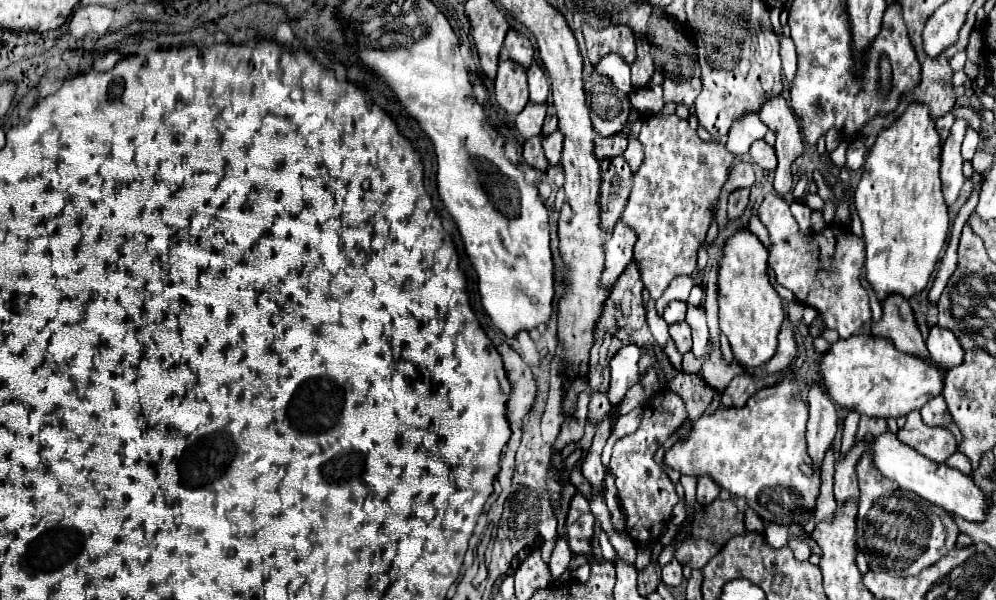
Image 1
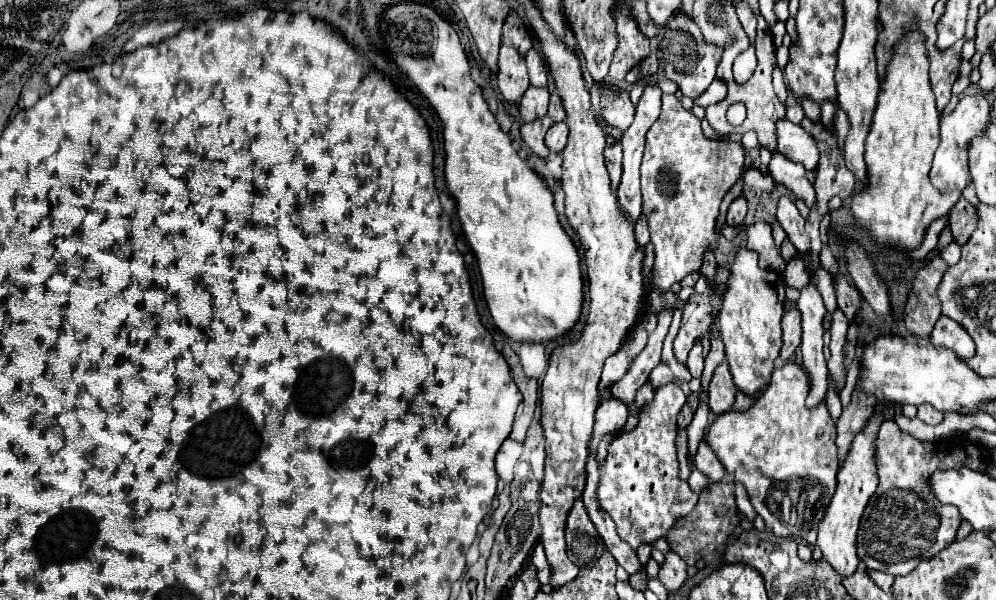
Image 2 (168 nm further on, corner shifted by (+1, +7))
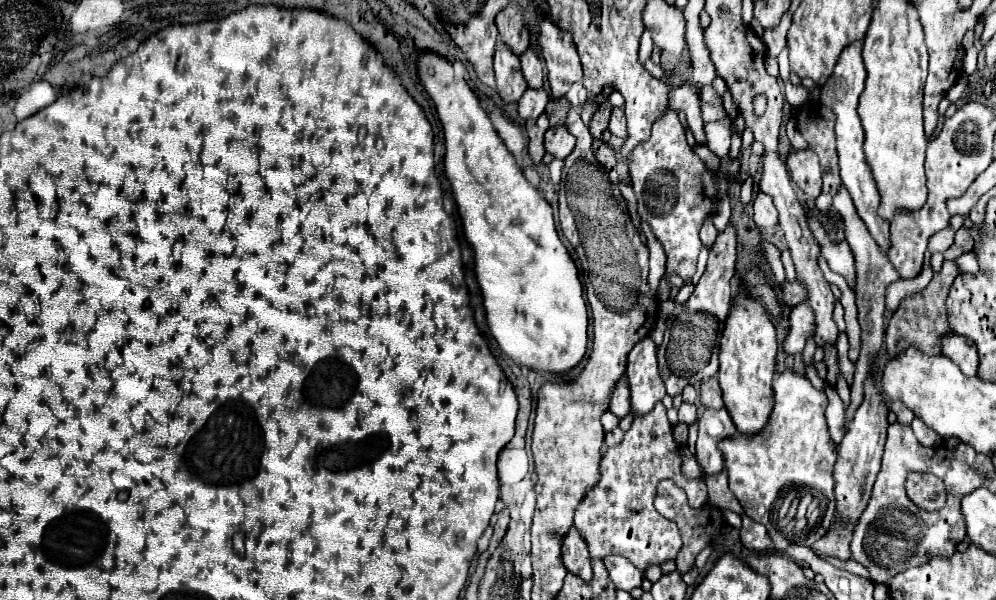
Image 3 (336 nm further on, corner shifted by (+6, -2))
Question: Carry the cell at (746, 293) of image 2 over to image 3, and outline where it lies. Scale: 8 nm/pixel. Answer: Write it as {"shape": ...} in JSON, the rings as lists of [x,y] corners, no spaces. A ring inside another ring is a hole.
{"shape":[[[736,300],[726,318],[720,340],[718,380],[724,394],[724,406],[734,426],[744,436],[754,436],[756,432],[760,432],[774,408],[772,378],[776,370],[776,350],[776,328],[772,320],[768,320],[764,308],[760,308],[756,300],[748,300],[748,304],[740,304],[740,300]]]}

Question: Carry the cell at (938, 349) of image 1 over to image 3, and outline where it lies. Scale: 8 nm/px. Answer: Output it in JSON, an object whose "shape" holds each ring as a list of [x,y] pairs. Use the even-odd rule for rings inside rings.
{"shape":[[[958,334],[944,336],[942,354],[946,358],[950,358],[954,364],[958,364],[966,376],[976,376],[976,372],[978,372],[978,350],[976,350],[974,342],[968,340],[966,336],[958,336]]]}

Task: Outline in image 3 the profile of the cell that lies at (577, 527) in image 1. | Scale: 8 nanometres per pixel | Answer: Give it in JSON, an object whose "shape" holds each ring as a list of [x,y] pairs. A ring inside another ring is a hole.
{"shape":[[[572,528],[566,534],[566,538],[564,538],[564,544],[562,544],[562,560],[564,560],[564,566],[568,568],[568,572],[576,574],[584,582],[592,580],[592,568],[590,568],[588,548],[580,540],[580,534],[576,532],[576,528]]]}

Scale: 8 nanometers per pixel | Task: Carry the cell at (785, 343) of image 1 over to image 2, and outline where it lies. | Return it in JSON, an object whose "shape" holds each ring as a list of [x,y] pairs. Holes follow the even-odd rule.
{"shape":[[[797,307],[785,311],[781,327],[783,327],[783,347],[779,357],[781,361],[789,361],[795,355],[797,347],[801,345],[801,313],[797,311]]]}

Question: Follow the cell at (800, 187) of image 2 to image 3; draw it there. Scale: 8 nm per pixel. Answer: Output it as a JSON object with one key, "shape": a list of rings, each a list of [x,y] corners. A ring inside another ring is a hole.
{"shape":[[[810,218],[812,232],[816,232],[816,238],[820,240],[822,246],[822,256],[828,260],[828,266],[832,272],[838,272],[846,278],[848,286],[856,286],[856,270],[854,270],[854,256],[848,248],[848,242],[836,244],[828,232],[822,228],[822,224],[814,218]]]}

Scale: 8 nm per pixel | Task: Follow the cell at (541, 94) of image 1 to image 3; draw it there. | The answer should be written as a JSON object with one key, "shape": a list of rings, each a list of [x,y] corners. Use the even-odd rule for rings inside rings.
{"shape":[[[530,48],[520,56],[520,62],[522,62],[522,74],[524,74],[528,86],[540,88],[544,82],[544,68],[542,68],[540,54],[534,48]]]}

